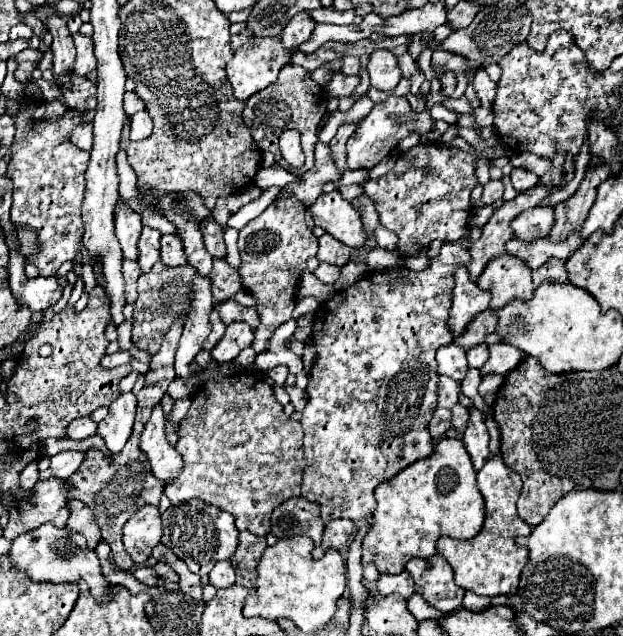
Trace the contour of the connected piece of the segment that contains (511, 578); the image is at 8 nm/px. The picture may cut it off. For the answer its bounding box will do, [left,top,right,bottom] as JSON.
[437,454,531,596]

